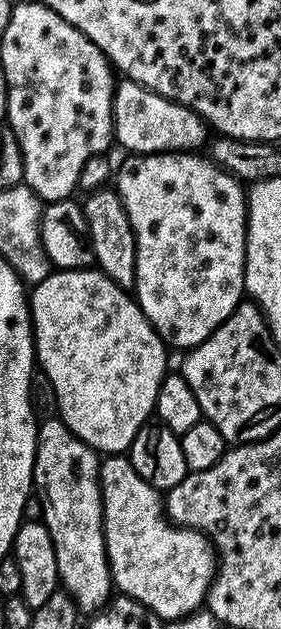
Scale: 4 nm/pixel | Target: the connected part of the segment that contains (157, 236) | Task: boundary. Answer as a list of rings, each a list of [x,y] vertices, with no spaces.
[[[198,152],[189,153],[141,153],[124,156],[124,161],[117,165],[117,172],[113,177],[113,185],[117,190],[121,203],[129,215],[129,223],[133,227],[135,246],[137,247],[137,271],[135,272],[135,287],[133,296],[138,301],[141,311],[149,319],[149,323],[157,330],[160,337],[168,346],[176,345],[180,351],[193,348],[201,344],[244,300],[243,272],[245,271],[245,255],[247,254],[247,194],[238,177],[226,173],[217,167],[206,156]]]

